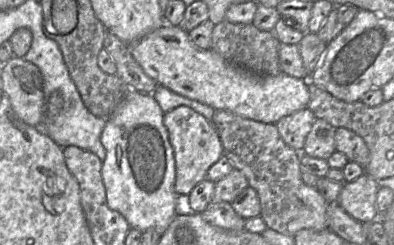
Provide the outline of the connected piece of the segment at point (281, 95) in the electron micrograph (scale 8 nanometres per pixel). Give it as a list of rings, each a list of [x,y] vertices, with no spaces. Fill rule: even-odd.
[[[164,23],[141,39],[126,45],[136,62],[157,84],[215,110],[226,110],[251,120],[276,124],[282,117],[308,107],[307,79],[285,73],[255,74],[227,61],[211,48],[199,48],[180,26]]]

